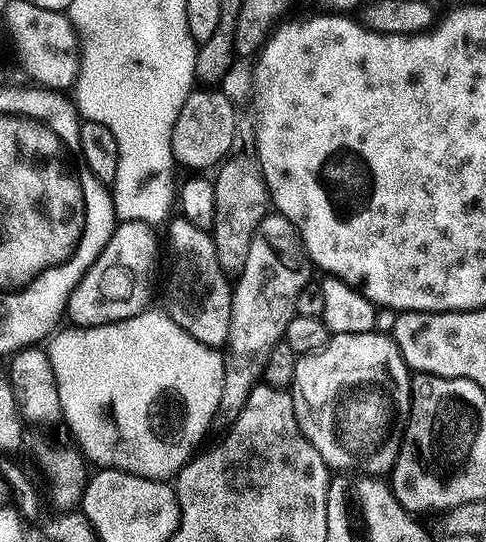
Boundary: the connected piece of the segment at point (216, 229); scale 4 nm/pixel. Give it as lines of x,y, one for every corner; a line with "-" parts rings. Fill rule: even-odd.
236,157
228,158
218,164
213,175
215,184
215,216
209,228
211,239
215,243
217,261
224,275
238,276
245,269
245,260
249,257
249,241
264,217
269,214
269,196
267,185
258,170
250,169

